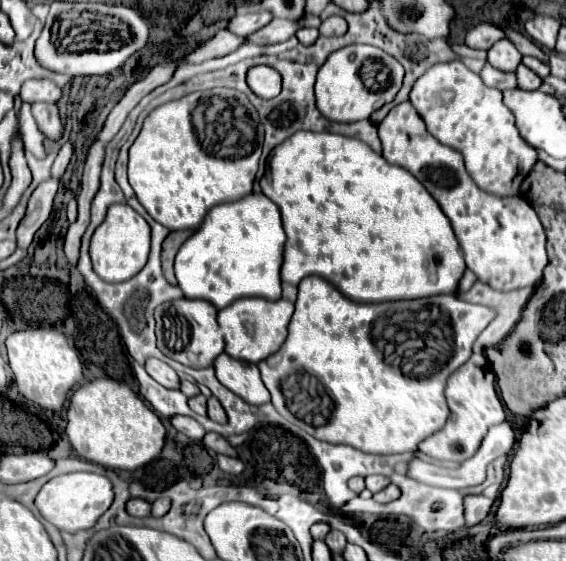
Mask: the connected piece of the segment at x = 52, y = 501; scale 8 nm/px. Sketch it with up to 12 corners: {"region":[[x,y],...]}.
{"region":[[85,471],[49,479],[35,507],[67,533],[113,503],[111,481]]}

